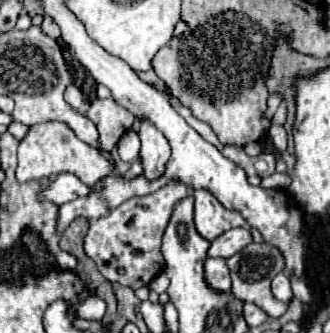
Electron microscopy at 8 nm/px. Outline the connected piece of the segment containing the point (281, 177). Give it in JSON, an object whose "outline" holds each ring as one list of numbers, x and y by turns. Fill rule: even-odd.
{"outline":[[273,172,271,176,261,180,263,188,277,188,277,190,287,190,291,184,291,178,287,172]]}

